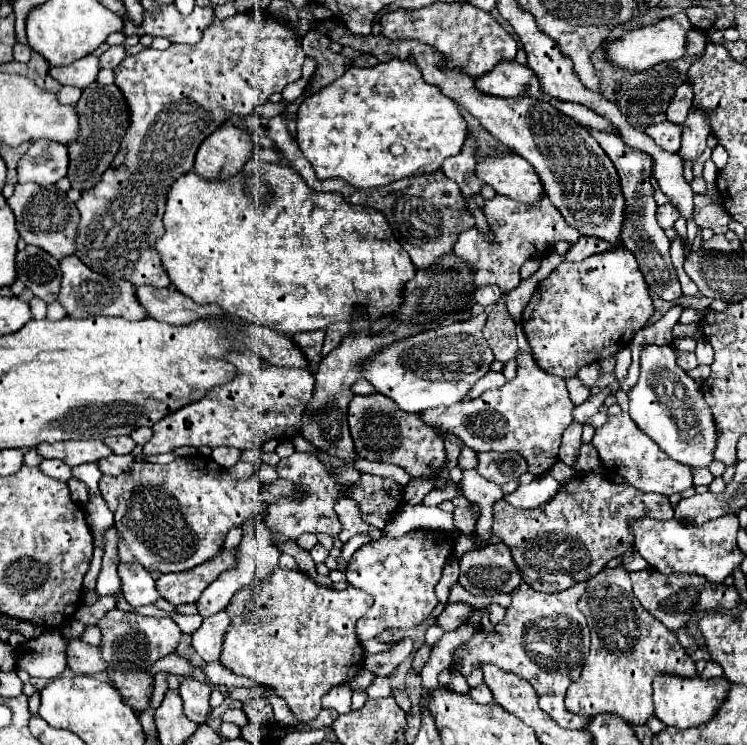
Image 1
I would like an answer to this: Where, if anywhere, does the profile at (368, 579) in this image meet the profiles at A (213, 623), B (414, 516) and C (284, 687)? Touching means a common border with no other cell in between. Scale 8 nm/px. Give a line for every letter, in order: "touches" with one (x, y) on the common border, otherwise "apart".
A: apart
B: touches (418, 529)
C: touches (366, 613)

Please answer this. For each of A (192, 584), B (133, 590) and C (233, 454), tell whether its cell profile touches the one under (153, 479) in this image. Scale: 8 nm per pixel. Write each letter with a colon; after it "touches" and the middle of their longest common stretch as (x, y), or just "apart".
A: touches (195, 566)
B: touches (138, 564)
C: touches (218, 463)

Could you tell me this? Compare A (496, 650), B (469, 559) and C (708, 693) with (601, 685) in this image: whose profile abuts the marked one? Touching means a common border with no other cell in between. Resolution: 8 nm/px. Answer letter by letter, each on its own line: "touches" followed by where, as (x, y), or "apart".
A: touches (567, 690)
B: apart
C: touches (665, 673)

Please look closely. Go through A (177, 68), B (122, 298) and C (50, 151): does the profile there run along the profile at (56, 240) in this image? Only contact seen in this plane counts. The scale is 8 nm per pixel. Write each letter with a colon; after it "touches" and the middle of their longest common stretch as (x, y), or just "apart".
A: touches (76, 227)
B: touches (65, 256)
C: touches (37, 183)

